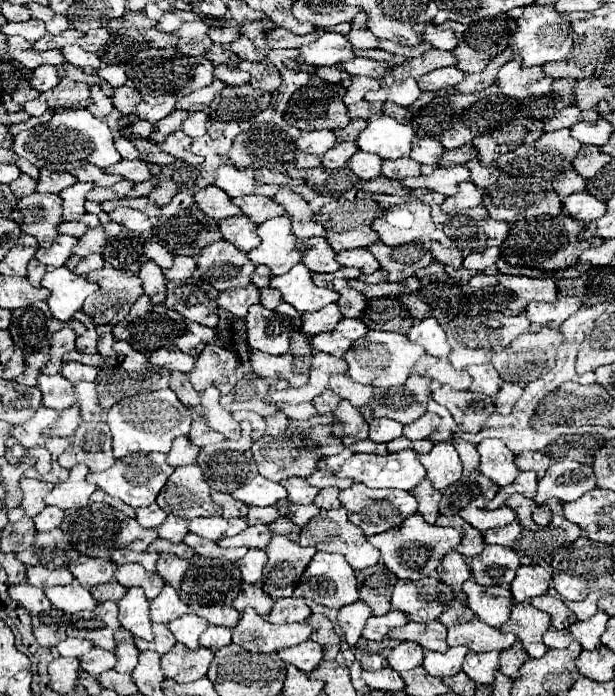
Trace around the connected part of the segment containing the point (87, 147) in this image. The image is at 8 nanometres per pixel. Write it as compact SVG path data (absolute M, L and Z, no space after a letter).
M71 108L55 112L49 122L19 132L13 138L11 150L15 150L17 156L29 160L39 170L53 170L53 172L71 172L81 164L95 164L99 168L107 168L121 160L119 152L113 146L113 136L109 126L101 118L91 116L87 108L81 110Z

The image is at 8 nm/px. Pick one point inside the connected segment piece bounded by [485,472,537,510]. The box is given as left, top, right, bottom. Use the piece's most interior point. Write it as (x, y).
(526, 483)

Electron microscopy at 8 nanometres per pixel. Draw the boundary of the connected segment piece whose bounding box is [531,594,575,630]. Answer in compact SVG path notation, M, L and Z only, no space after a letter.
M549 594L531 598L531 604L535 608L547 612L551 616L551 626L557 628L557 630L565 630L575 620L575 614L563 604L563 600L557 600L557 598L549 596Z

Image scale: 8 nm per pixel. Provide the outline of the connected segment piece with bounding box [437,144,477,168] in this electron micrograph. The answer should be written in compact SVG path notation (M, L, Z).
M465 144L461 148L455 148L455 150L445 150L441 154L441 162L437 166L449 166L449 164L467 164L469 160L477 158L475 154L475 148L471 144Z

